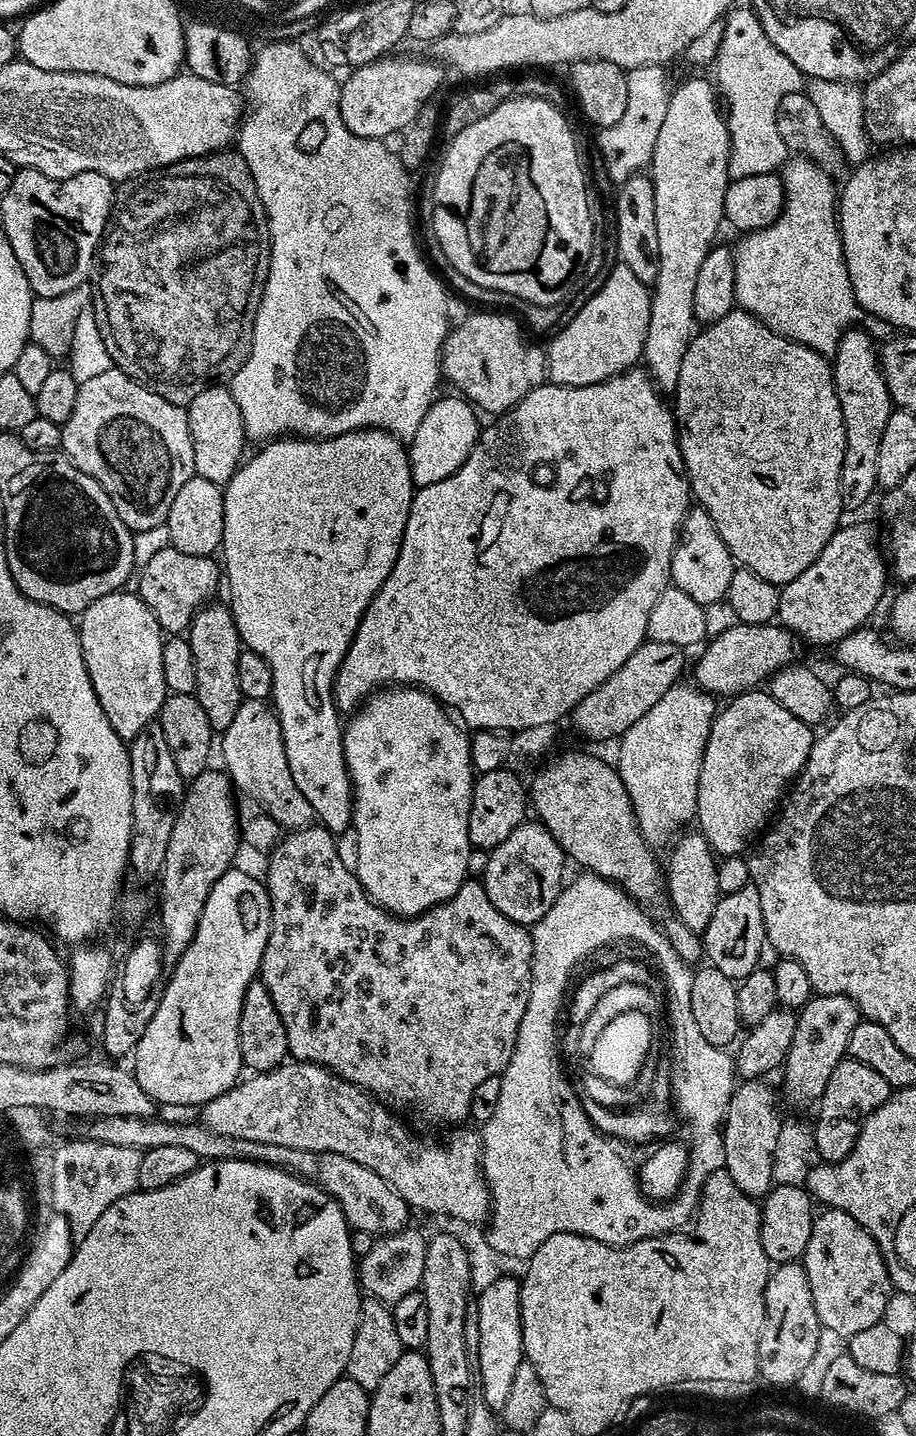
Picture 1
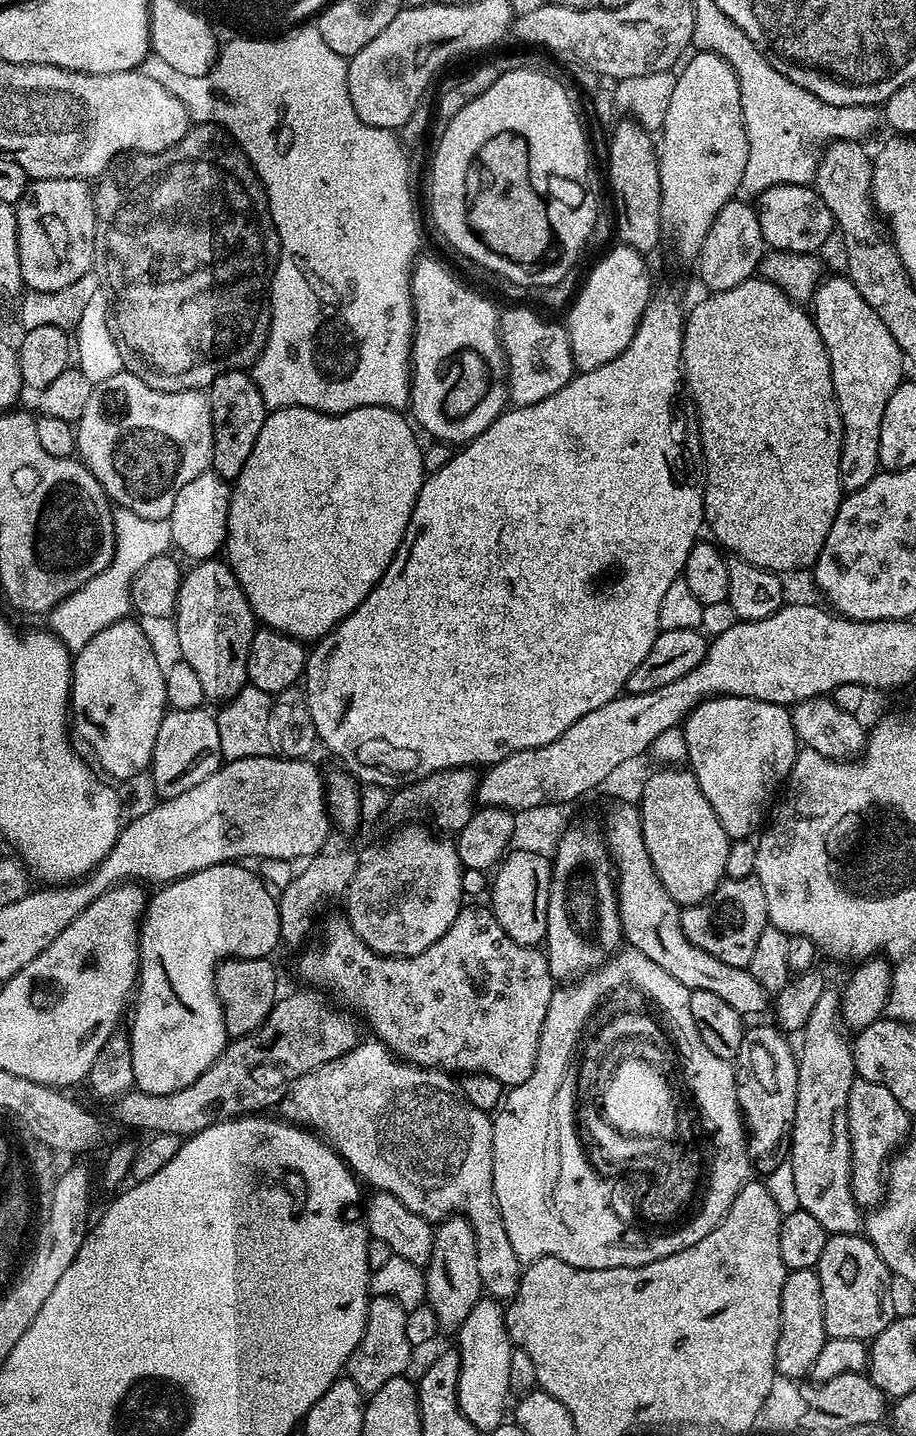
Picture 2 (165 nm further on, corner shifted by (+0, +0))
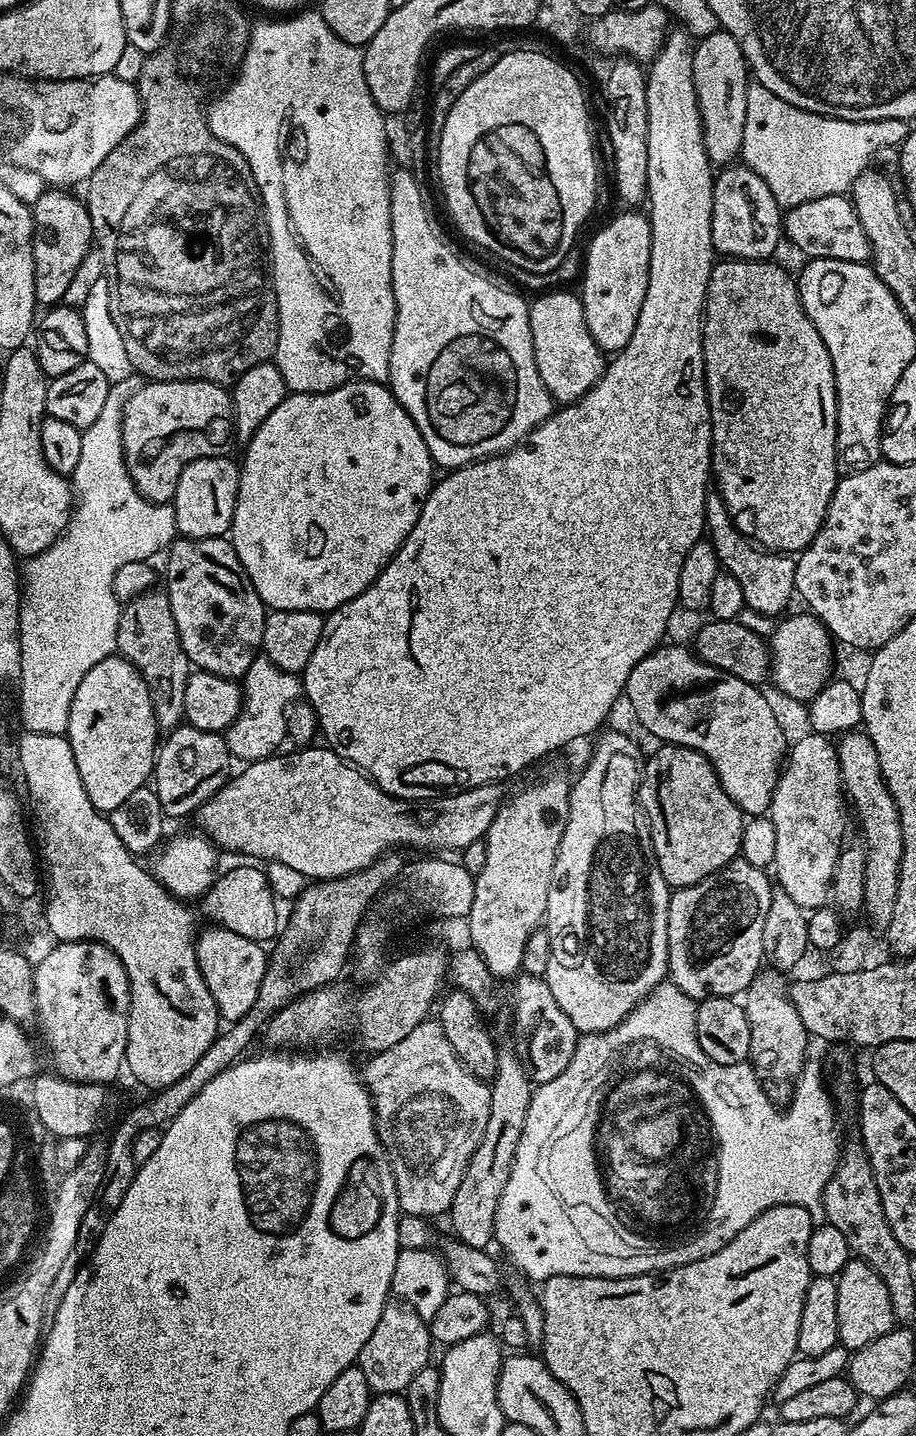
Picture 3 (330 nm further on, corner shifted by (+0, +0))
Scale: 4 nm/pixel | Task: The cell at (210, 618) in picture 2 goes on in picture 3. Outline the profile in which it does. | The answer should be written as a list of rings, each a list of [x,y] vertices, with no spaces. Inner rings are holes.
[[[223,536],[197,540],[177,538],[167,549],[167,556],[168,601],[170,610],[174,610],[174,626],[178,626],[178,638],[182,642],[182,650],[186,650],[189,665],[201,672],[239,681],[246,674],[246,670],[250,670],[250,662],[254,662],[258,655],[266,609],[262,598],[258,598],[258,590],[254,590],[242,562],[238,562],[238,554],[231,539]]]

